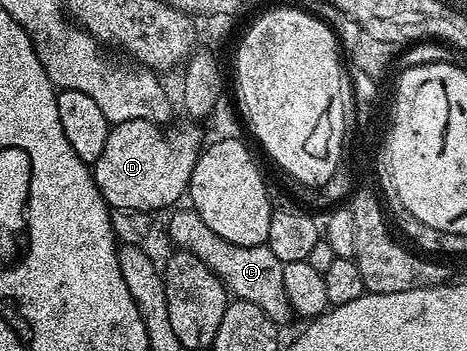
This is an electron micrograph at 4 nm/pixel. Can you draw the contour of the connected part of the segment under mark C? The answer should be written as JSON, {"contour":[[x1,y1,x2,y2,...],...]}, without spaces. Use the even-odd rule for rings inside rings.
{"contour":[[177,208,168,215,169,238,178,250,189,250,225,286,226,291,234,299,243,302,253,302,269,319,278,324,294,321,295,315,291,304,287,300,287,292,283,292,283,263,275,256,275,252,269,250,268,245,263,246,236,246,211,232,207,224,197,215,192,208,181,210],[173,214,173,215,172,215]]}

